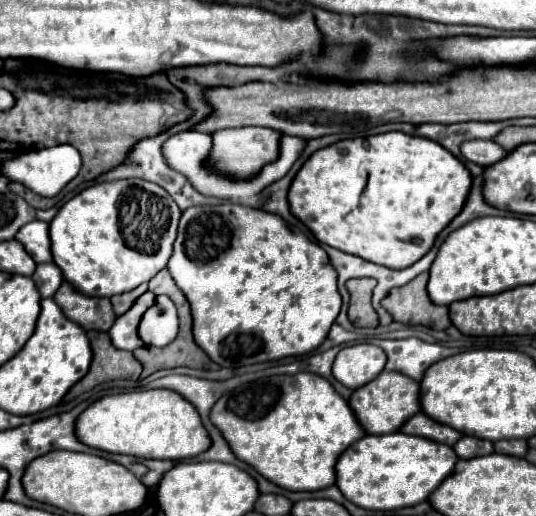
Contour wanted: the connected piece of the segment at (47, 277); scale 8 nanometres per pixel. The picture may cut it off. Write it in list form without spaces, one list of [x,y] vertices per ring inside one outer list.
[[[44,263],[36,267],[32,281],[36,283],[40,297],[52,297],[56,289],[62,285],[62,273],[54,263]]]

